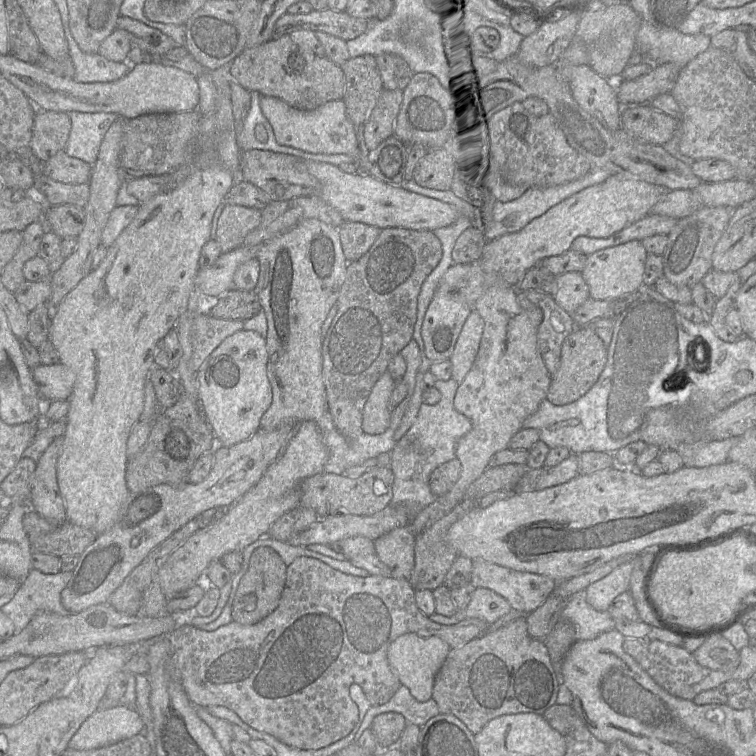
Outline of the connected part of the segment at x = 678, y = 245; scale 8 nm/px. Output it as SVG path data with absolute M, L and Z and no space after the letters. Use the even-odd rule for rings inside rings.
M703 206L694 213L678 220L668 234L668 242L662 254L662 276L677 286L693 287L712 269L712 254L726 229L735 208Z

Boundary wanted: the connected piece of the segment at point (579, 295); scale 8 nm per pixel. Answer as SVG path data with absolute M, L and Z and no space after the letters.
M568 272L555 277L553 299L567 313L573 313L589 298L589 288L581 273Z

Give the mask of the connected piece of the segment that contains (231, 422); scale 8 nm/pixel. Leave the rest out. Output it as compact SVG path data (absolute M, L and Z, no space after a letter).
M243 329L226 338L200 367L197 375L199 404L215 435L217 446L235 445L251 438L259 431L261 418L273 400L267 364L266 338L256 331Z

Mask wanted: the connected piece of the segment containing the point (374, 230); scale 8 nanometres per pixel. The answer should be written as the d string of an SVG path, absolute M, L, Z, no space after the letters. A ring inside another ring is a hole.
M344 221L338 231L345 258L352 262L371 248L381 229L361 222Z

